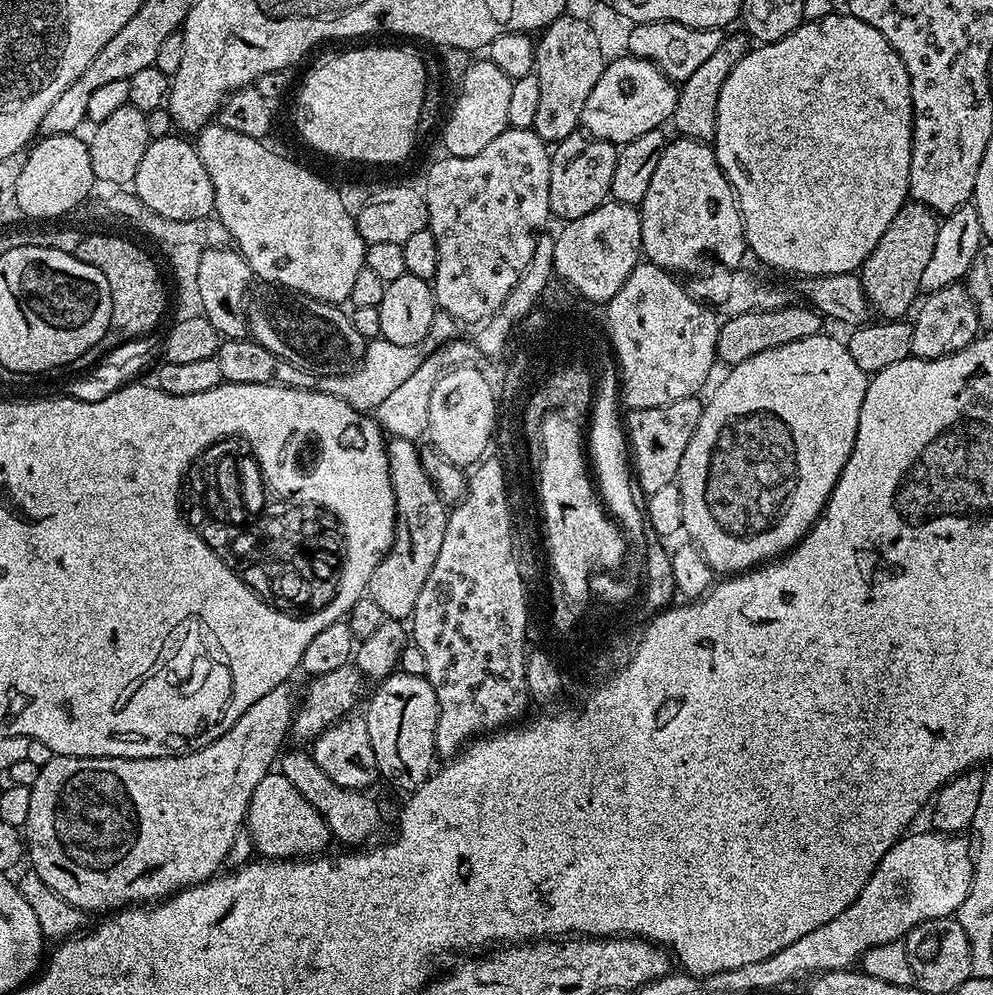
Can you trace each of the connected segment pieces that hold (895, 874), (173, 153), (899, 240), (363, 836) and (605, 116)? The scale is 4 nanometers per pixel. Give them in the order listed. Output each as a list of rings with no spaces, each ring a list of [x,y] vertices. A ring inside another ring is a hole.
[[[927,830],[928,832],[909,831],[900,837],[894,846],[878,862],[874,874],[866,882],[862,894],[838,918],[818,926],[818,930],[810,930],[798,942],[788,948],[783,962],[783,975],[792,978],[795,972],[808,972],[812,974],[819,969],[820,972],[842,972],[853,967],[852,963],[859,961],[864,953],[878,944],[893,944],[905,939],[908,931],[924,924],[927,920],[941,921],[959,913],[962,902],[968,896],[972,885],[972,865],[974,863],[974,848],[968,844],[963,835],[949,834]]]
[[[169,134],[149,143],[146,154],[142,154],[142,166],[138,166],[134,193],[150,211],[160,214],[162,218],[186,220],[211,217],[216,203],[210,174],[206,174],[206,166],[202,166],[202,158],[196,152],[195,143],[188,141],[187,144],[179,138],[184,139]]]
[[[905,202],[898,210],[894,222],[890,222],[890,226],[886,226],[886,238],[882,238],[884,242],[878,244],[878,250],[873,250],[858,269],[860,286],[868,300],[869,309],[875,315],[876,312],[880,315],[877,317],[884,320],[899,320],[907,317],[913,311],[918,300],[918,293],[914,290],[914,278],[908,272],[896,270],[894,258],[900,258],[898,260],[900,264],[904,262],[904,258],[930,262],[930,254],[934,250],[934,238],[939,229],[940,220],[937,213],[932,212],[924,204],[915,202]],[[880,258],[886,258],[886,260],[880,260]],[[880,266],[884,266],[884,268],[880,268]]]
[[[311,751],[286,752],[279,757],[278,771],[286,778],[290,778],[290,782],[294,782],[294,786],[298,786],[302,798],[306,798],[306,802],[310,802],[310,806],[314,806],[314,810],[318,810],[318,814],[322,814],[322,818],[328,824],[329,833],[335,839],[337,836],[344,846],[360,846],[363,845],[360,844],[363,840],[371,841],[381,831],[379,830],[382,828],[382,822],[380,826],[380,808],[368,797],[367,791],[338,786],[338,782],[329,778],[326,770],[322,770],[322,766],[316,764]]]
[[[624,54],[621,60],[609,59],[594,90],[590,90],[590,98],[586,98],[580,124],[593,140],[609,140],[614,145],[623,146],[671,121],[677,91],[677,85],[649,60],[639,60],[631,54]]]

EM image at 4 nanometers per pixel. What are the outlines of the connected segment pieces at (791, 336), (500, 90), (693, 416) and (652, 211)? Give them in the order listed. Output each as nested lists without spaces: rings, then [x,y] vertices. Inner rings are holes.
[[[795,302],[782,309],[729,316],[721,323],[716,355],[723,363],[725,360],[725,365],[740,364],[746,358],[754,358],[754,354],[762,354],[762,350],[772,350],[802,338],[821,335],[820,321],[820,312],[804,302]]]
[[[487,58],[473,59],[469,63],[466,74],[460,79],[456,101],[452,104],[452,113],[444,124],[444,152],[449,156],[470,158],[470,154],[478,154],[498,134],[508,129],[506,113],[510,103],[510,90],[513,80],[498,66]]]
[[[696,398],[670,402],[657,408],[633,408],[626,416],[627,445],[630,449],[631,471],[639,491],[647,494],[659,490],[661,486],[670,486],[679,477],[682,454],[686,454],[686,446],[690,446],[690,438],[698,426],[698,418],[702,414],[704,404]]]
[[[687,138],[669,139],[665,143],[662,154],[658,158],[658,166],[654,166],[654,178],[650,178],[650,186],[644,199],[638,205],[640,214],[640,243],[649,261],[665,270],[677,273],[693,271],[692,263],[699,256],[710,257],[715,263],[736,270],[741,267],[740,259],[746,256],[744,239],[744,218],[740,214],[740,202],[726,174],[720,168],[715,147],[702,140]]]

